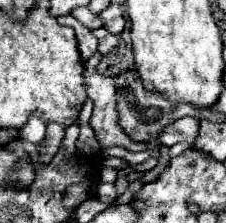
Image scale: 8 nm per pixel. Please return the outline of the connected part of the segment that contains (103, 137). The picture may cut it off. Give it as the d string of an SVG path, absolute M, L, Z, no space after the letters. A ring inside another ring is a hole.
M94 57L86 61L86 71L84 71L84 85L88 91L88 99L94 103L94 111L90 117L90 125L94 129L94 135L102 147L126 147L132 152L145 150L158 150L156 143L150 145L140 145L130 141L122 129L118 127L118 115L116 115L116 89L114 89L114 79L104 77L96 71L94 67Z

